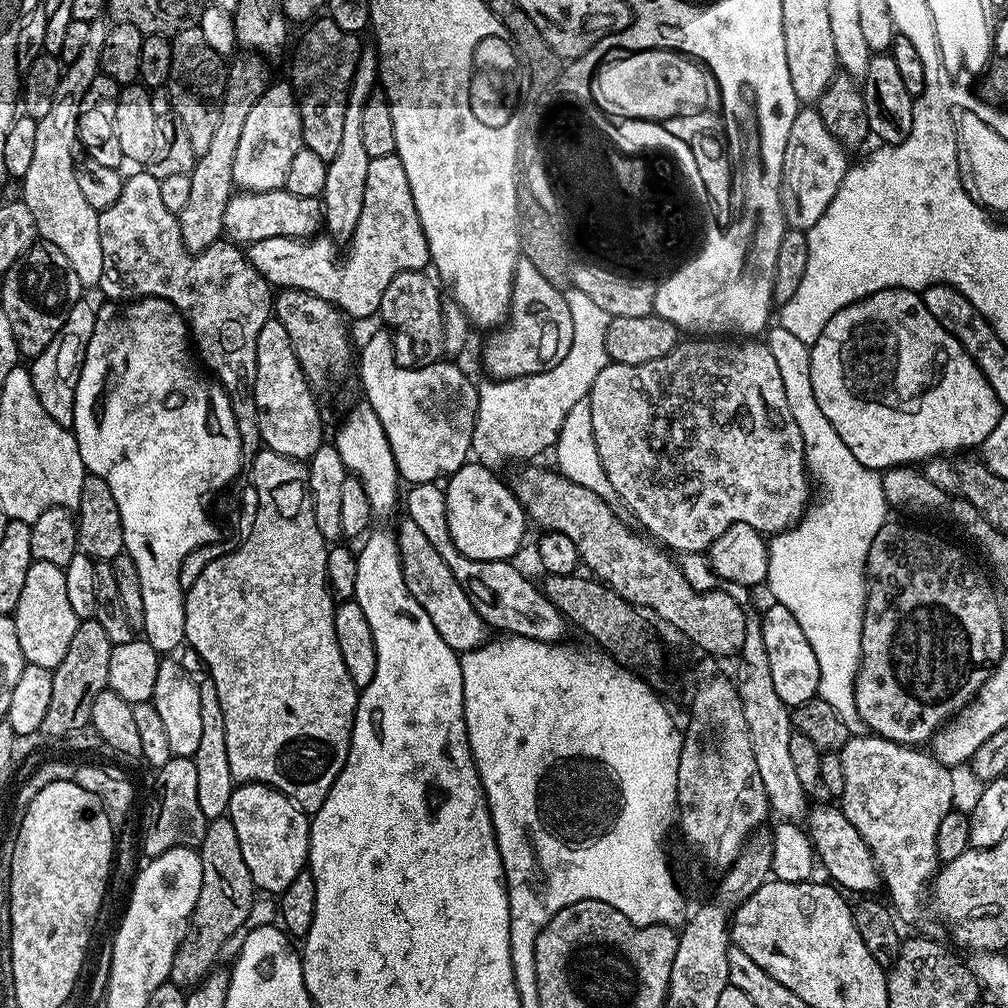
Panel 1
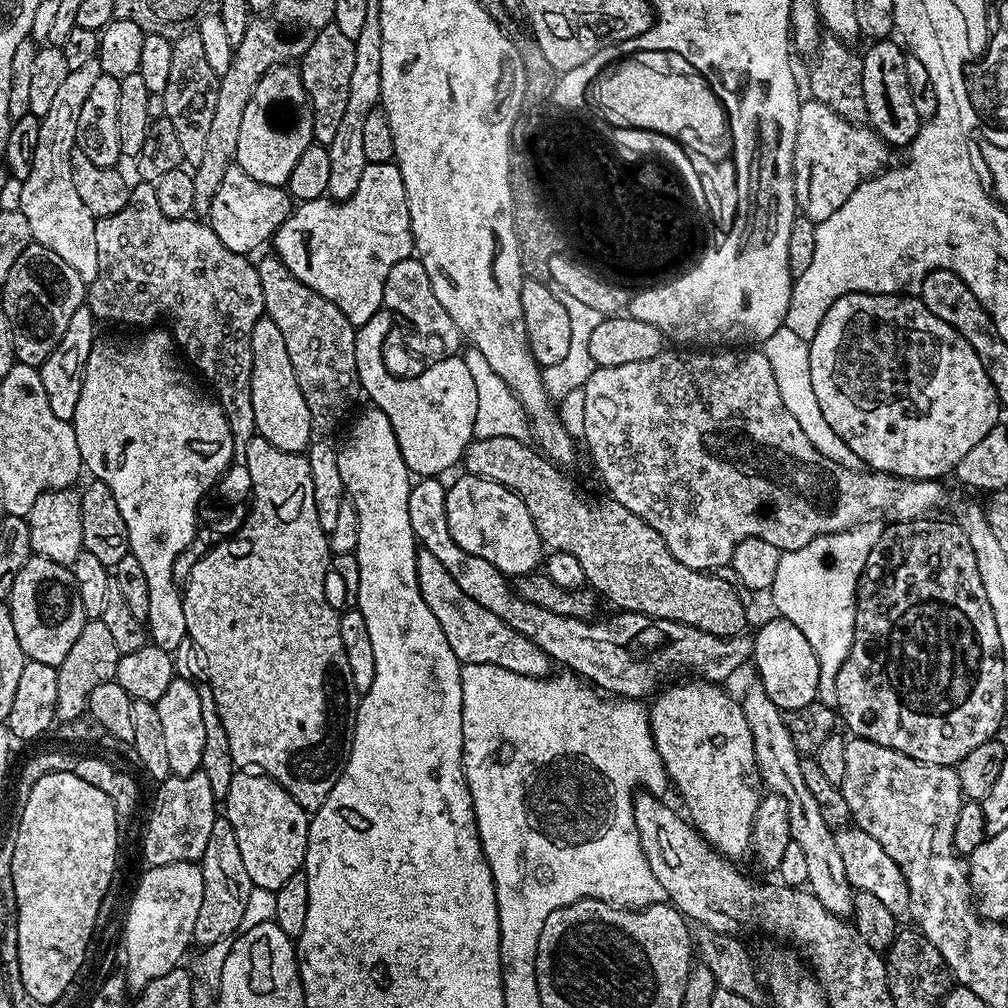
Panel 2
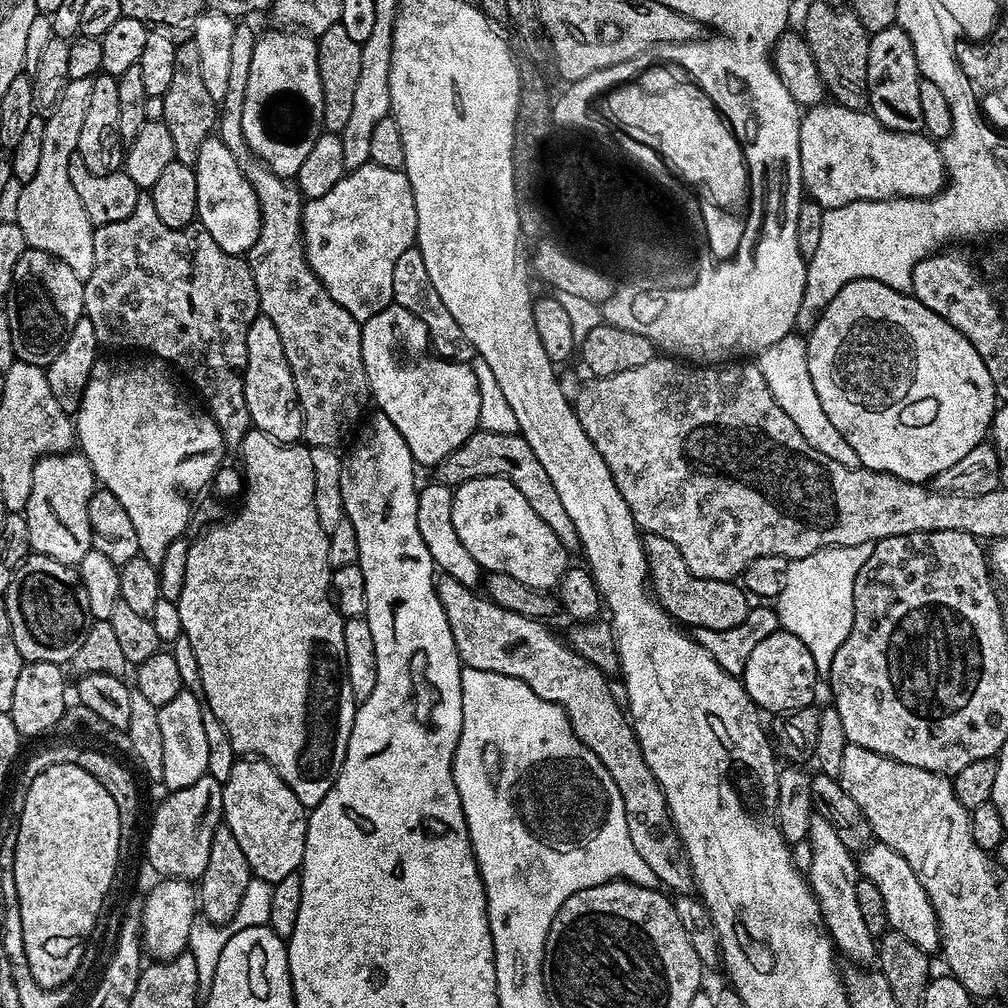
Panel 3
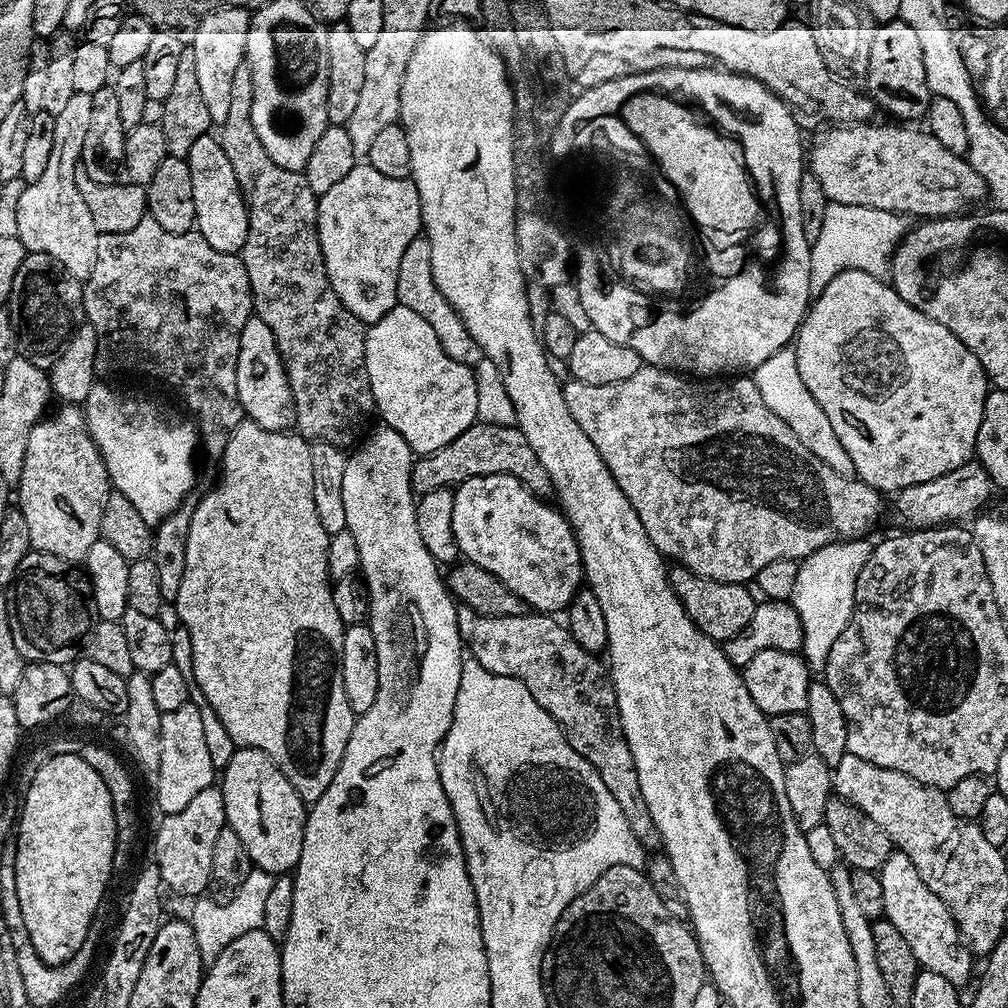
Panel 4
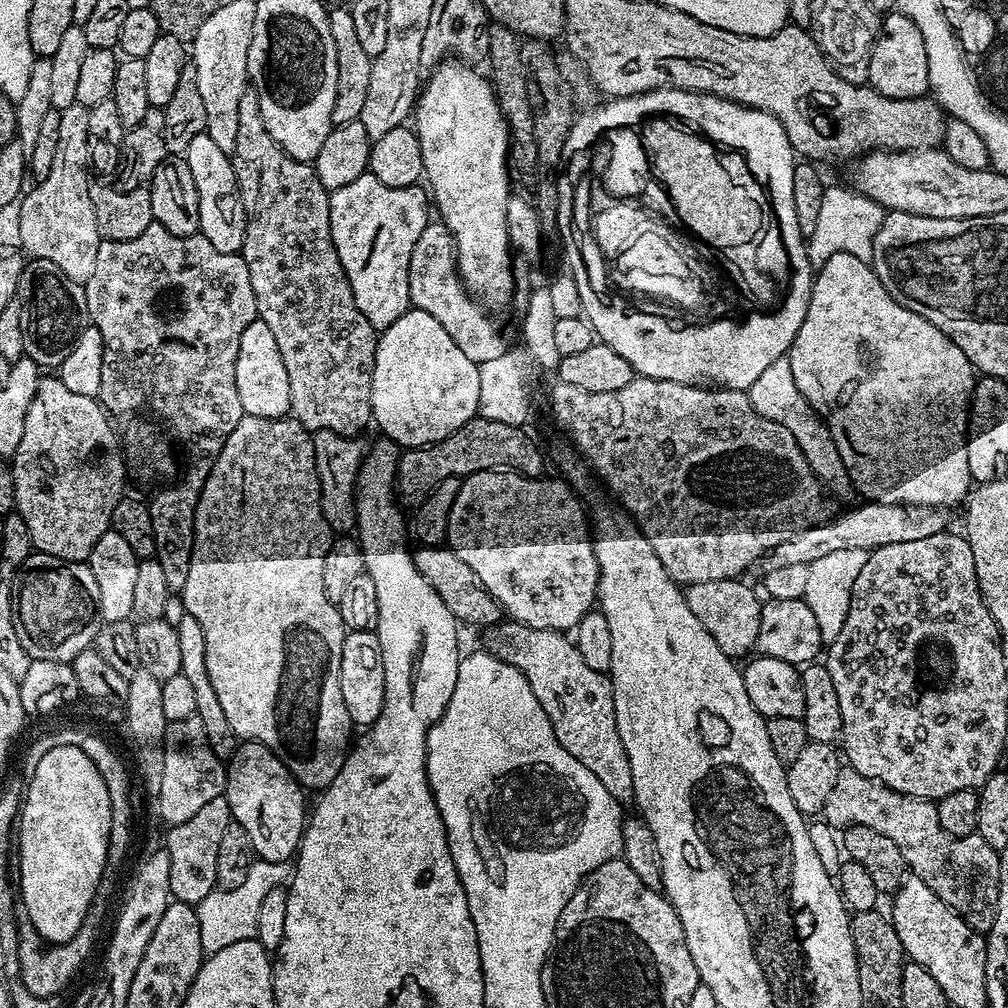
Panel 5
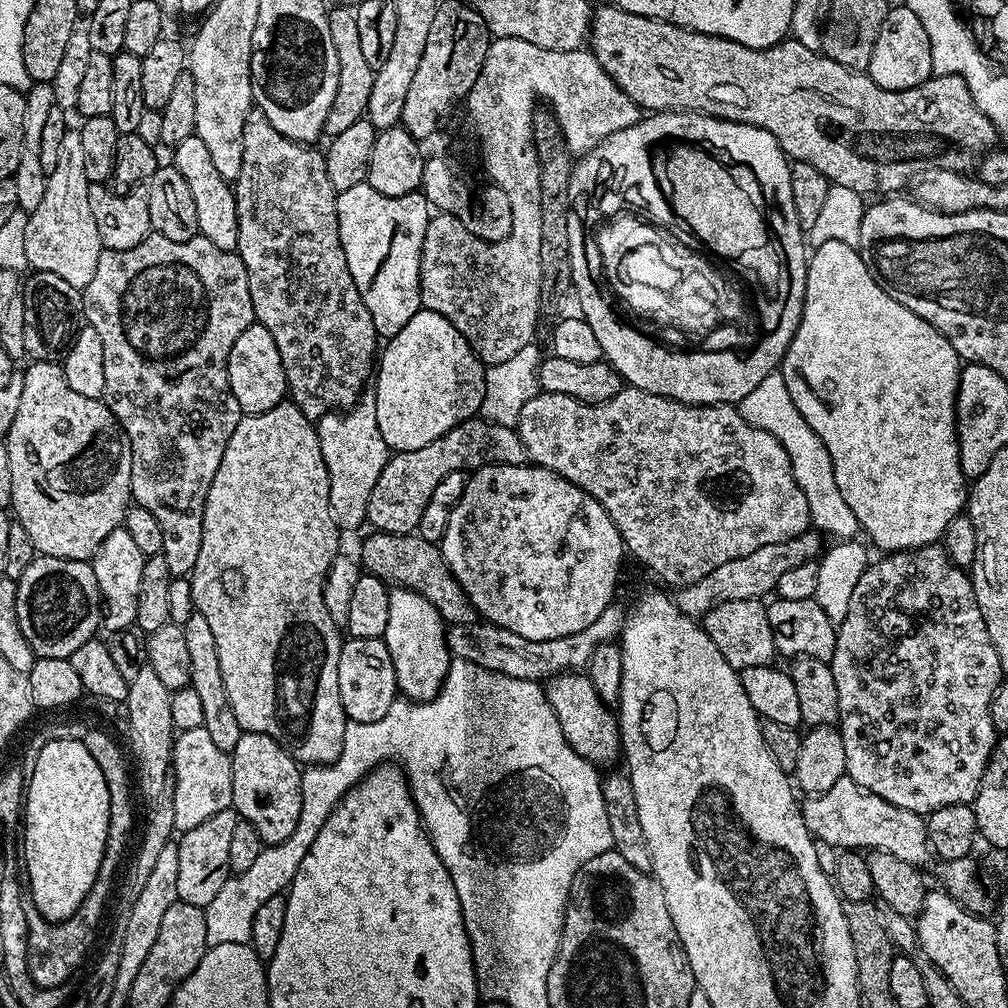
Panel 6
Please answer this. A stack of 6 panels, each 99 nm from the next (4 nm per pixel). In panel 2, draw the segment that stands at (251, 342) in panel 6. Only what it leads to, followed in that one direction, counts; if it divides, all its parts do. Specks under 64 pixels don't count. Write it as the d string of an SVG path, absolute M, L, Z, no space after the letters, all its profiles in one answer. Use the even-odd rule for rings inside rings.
M262 318L254 326L250 334L250 350L252 351L250 398L254 398L254 422L257 433L266 438L266 442L278 446L278 450L303 453L314 439L310 407L306 404L306 398L302 396L302 390L299 389L294 366L290 366L286 342L272 320Z

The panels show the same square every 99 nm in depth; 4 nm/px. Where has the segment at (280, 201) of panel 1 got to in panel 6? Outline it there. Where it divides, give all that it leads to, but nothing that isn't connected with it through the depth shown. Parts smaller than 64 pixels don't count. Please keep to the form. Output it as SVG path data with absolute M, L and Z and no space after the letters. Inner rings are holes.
M196 135L185 138L174 149L174 166L182 178L186 178L186 186L190 186L190 194L194 197L194 207L198 210L198 226L200 235L205 236L214 246L227 252L235 249L238 242L238 210L236 209L236 194L233 185L218 174L213 159L206 151L202 138Z

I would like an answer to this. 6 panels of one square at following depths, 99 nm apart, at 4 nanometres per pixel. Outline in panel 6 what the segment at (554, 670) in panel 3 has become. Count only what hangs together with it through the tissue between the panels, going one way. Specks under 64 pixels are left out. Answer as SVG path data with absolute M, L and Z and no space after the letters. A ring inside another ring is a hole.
M562 672L547 681L546 691L550 706L562 726L562 734L577 754L597 766L612 764L616 759L621 759L622 745L617 713L604 704L602 698L598 698L598 690L594 690L587 674Z

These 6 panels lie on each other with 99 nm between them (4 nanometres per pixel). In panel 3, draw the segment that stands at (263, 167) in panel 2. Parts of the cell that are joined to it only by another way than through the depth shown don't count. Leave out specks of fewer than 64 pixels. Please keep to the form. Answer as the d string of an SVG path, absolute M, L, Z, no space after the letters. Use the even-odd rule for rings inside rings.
M276 30L280 32L268 32L261 35L254 46L254 62L250 62L250 78L246 78L246 98L242 102L242 134L246 134L246 142L250 150L257 158L274 174L285 178L295 178L298 174L298 166L310 155L310 149L314 142L318 142L321 131L324 128L324 99L322 98L322 78L318 74L318 50L316 40L303 30Z

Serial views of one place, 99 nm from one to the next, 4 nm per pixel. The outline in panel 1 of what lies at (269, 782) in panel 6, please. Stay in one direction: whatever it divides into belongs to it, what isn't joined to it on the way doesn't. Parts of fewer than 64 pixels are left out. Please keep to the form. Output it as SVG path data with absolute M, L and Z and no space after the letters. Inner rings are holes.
M237 783L233 787L226 815L234 822L246 870L250 870L253 885L261 893L284 892L286 886L290 886L290 882L294 882L294 878L305 871L310 820L289 796L283 796L277 788L271 788L268 784Z

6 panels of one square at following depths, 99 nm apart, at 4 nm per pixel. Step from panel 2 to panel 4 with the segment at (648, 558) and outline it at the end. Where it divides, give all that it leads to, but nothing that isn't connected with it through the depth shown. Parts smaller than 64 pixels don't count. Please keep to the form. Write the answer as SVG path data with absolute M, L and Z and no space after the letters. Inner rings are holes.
M479 422L462 430L454 442L446 442L442 450L425 452L413 463L412 491L423 494L439 488L455 489L456 485L470 478L495 472L518 478L534 495L541 498L553 495L550 474L546 474L542 462L538 462L538 454L534 454L530 442L526 442L526 434L522 434L515 426L494 426ZM676 566L669 571L668 581L672 584L674 594L682 602L686 614L711 640L723 642L737 636L741 630L754 618L754 610L758 603L757 597L753 595L743 584L727 584L711 580L705 576L699 576L691 572L689 568Z

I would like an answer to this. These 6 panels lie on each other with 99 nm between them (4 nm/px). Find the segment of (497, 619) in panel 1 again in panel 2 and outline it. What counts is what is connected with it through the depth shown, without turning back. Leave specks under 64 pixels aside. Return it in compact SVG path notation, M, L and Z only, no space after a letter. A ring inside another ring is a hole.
M420 478L413 483L410 490L410 526L417 541L430 550L442 566L446 566L454 582L458 582L458 586L462 586L462 590L478 602L478 606L486 606L490 614L498 614L506 626L514 626L518 634L526 634L526 638L537 644L557 665L564 664L560 666L583 678L601 693L643 701L644 696L651 697L665 683L663 680L679 668L689 668L692 674L701 674L709 682L727 682L738 666L749 663L753 637L748 634L715 636L682 622L654 620L641 612L621 611L616 614L620 616L612 616L609 620L579 620L550 614L550 610L542 610L542 606L526 602L516 593L509 577L490 566L486 558L478 558L462 550L462 546L454 542L446 522L447 493L445 481L440 478Z

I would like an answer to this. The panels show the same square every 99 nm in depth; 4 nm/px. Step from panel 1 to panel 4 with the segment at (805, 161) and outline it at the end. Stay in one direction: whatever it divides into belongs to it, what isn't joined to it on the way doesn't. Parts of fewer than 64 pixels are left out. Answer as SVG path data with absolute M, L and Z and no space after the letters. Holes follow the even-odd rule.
M865 122L863 124L846 124L843 126L828 126L823 130L817 131L816 136L812 140L812 149L809 147L806 152L807 167L814 174L814 178L818 178L822 190L826 190L829 201L833 204L845 204L846 206L868 206L874 210L890 210L907 214L909 217L920 216L916 218L943 218L946 216L955 216L963 213L971 204L976 204L980 199L985 199L986 189L984 179L978 174L978 170L974 170L974 166L969 164L964 156L954 154L950 150L946 150L946 146L942 146L942 142L938 142L938 138L934 138L931 132L921 130L916 126L896 126L900 128L891 128L888 124L876 124L877 122Z

